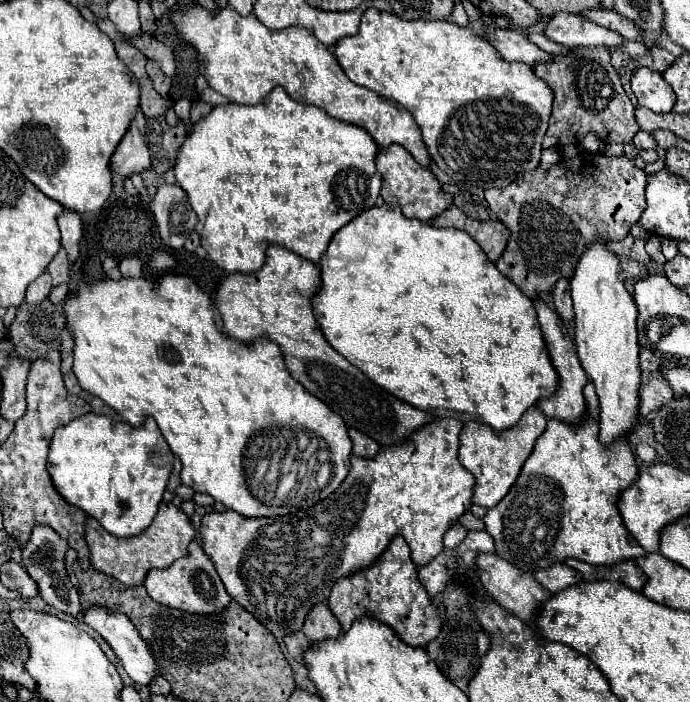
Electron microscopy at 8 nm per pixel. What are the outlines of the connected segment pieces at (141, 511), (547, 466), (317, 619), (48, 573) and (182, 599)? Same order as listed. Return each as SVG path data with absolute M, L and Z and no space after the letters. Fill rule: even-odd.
M88 413L56 429L48 455L48 471L60 495L72 505L80 507L90 517L94 517L106 531L116 537L134 537L152 523L158 511L158 503L162 501L164 489L168 485L172 465L174 453L162 437L156 421L150 417L146 417L142 425L132 427L124 421L112 421L110 417Z
M590 381L584 387L584 399L586 415L582 417L582 425L548 419L548 425L536 439L534 451L526 459L516 483L498 505L488 509L484 517L486 531L496 543L496 553L526 573L536 573L538 569L570 557L592 565L610 565L622 559L638 559L646 553L624 527L616 507L620 491L638 475L638 467L628 445L628 435L626 439L614 443L614 447L602 447L602 443L598 443L598 395L594 393L594 383Z
M318 603L318 607L312 607L306 613L302 631L308 637L308 641L314 643L314 641L320 641L320 639L326 639L326 637L338 637L342 627L340 627L338 619L332 615L332 611L328 609L328 605Z
M38 525L30 533L30 543L26 547L22 547L22 567L38 583L38 595L50 607L54 607L60 613L68 613L68 615L76 617L82 607L80 607L78 591L74 589L74 585L70 583L68 573L66 573L64 557L66 557L68 547L70 545L66 545L66 539L62 539L56 531L50 531L50 527L46 527L46 525Z
M196 541L190 543L188 555L174 561L170 567L150 569L144 587L154 601L186 613L218 613L232 601L212 565L212 559L202 551L202 547Z

